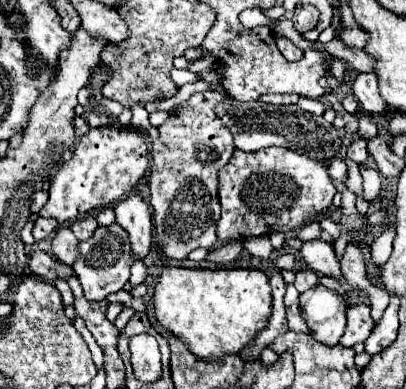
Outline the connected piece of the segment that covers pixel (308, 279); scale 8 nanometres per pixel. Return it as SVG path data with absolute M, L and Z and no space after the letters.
M310 268L296 270L296 282L294 282L294 286L296 286L298 292L304 292L304 290L316 286L316 284L318 284L318 276L316 276L314 270L310 270Z

